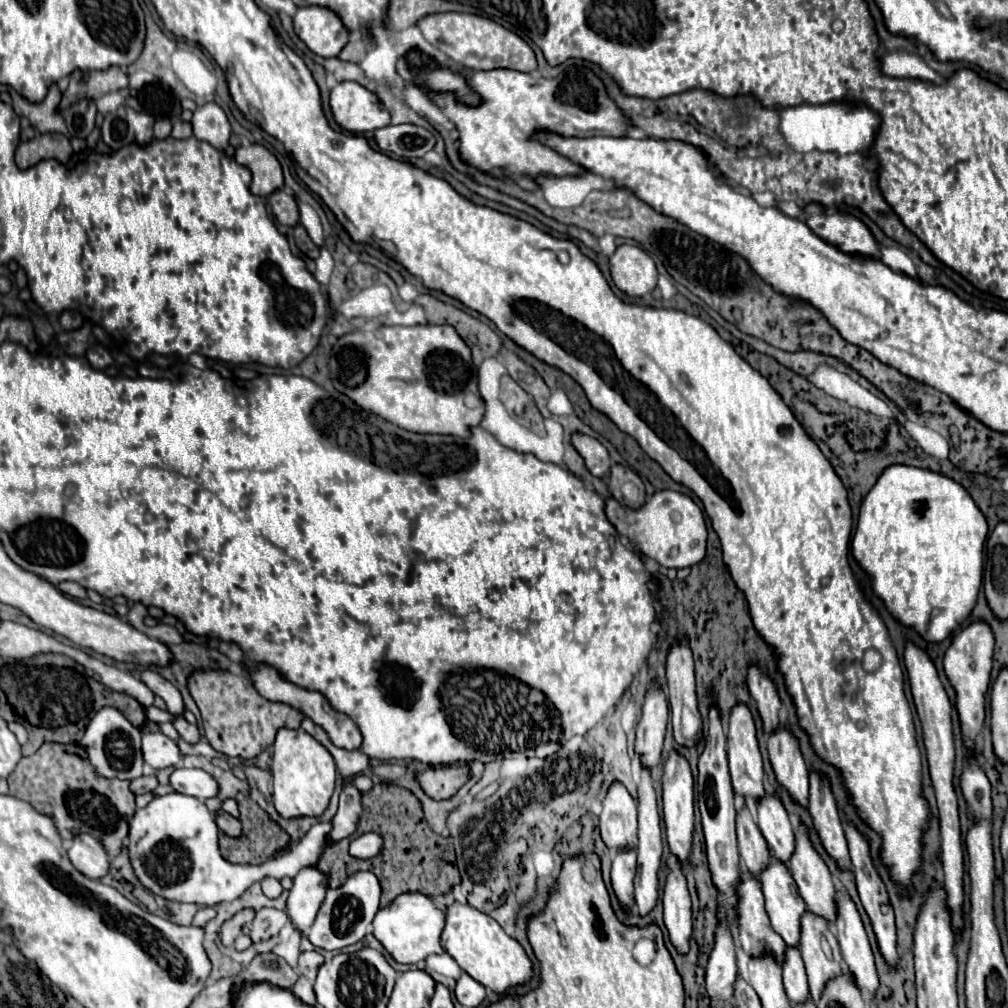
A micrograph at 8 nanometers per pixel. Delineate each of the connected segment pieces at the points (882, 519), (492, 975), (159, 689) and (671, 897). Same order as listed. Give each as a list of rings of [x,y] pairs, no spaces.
[[[891,464],[861,504],[853,556],[871,574],[873,590],[889,612],[925,638],[933,610],[971,614],[981,586],[985,538],[987,520],[959,482],[925,468]]]
[[[453,902],[445,908],[445,928],[441,932],[441,946],[471,978],[475,978],[497,994],[503,994],[515,984],[527,982],[533,972],[533,964],[521,944],[515,938],[507,936],[497,924],[497,920],[469,904]]]
[[[145,670],[141,674],[141,680],[153,690],[153,694],[161,696],[165,700],[165,706],[167,706],[167,712],[171,712],[173,716],[181,716],[183,710],[185,710],[185,704],[183,704],[183,698],[179,694],[179,690],[167,682],[165,678],[161,678],[157,672],[153,670]]]
[[[669,854],[665,860],[665,888],[663,888],[663,908],[665,926],[669,930],[671,942],[679,952],[689,950],[691,938],[691,898],[687,890],[687,878],[679,860]]]

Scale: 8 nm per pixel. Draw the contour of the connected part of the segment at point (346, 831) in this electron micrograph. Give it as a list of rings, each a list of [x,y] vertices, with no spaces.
[[[345,784],[339,800],[339,810],[333,816],[333,830],[329,832],[331,840],[343,840],[351,836],[357,828],[361,814],[361,792],[353,784]]]

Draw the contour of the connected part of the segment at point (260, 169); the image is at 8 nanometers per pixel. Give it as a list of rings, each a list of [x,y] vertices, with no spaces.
[[[261,144],[239,146],[235,160],[253,172],[251,192],[267,198],[275,190],[283,188],[283,172],[279,160]]]

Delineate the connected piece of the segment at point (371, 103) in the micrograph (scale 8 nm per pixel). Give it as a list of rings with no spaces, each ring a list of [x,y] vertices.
[[[339,82],[331,90],[331,112],[337,124],[349,132],[371,132],[391,124],[377,94],[357,82]]]

